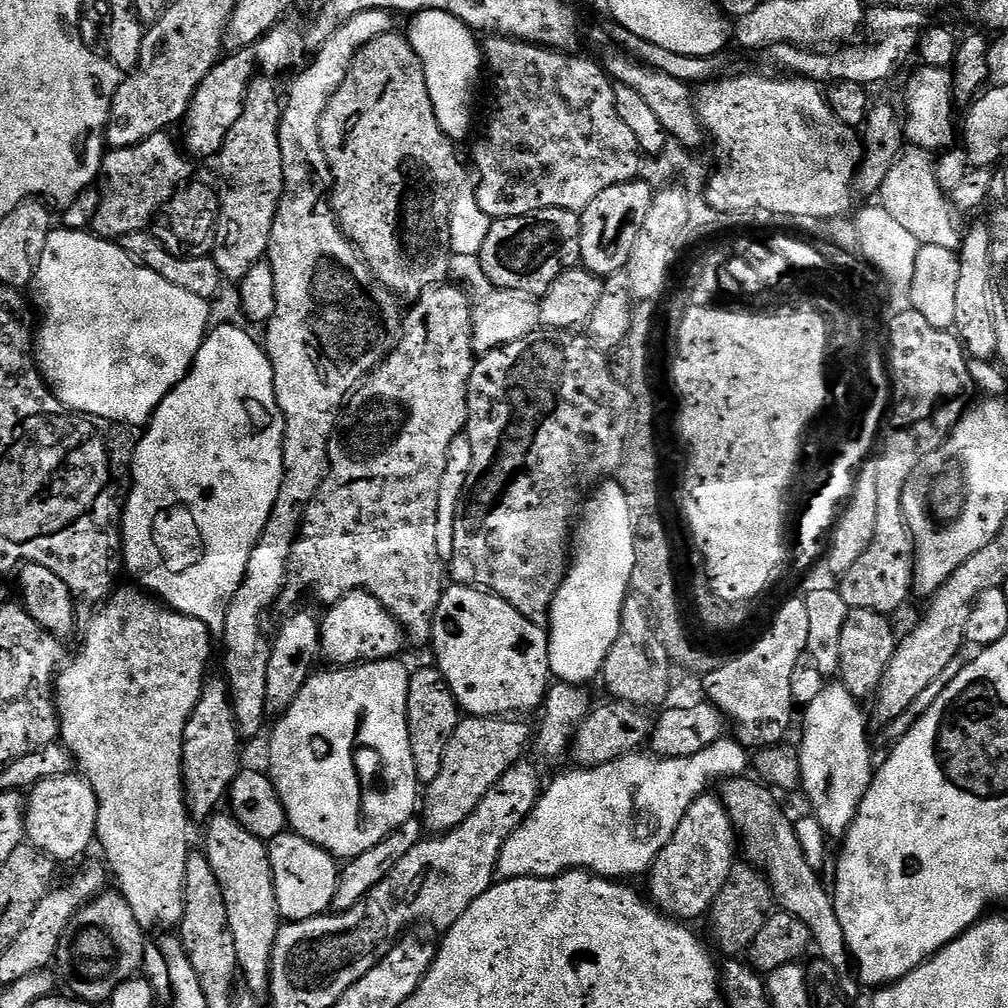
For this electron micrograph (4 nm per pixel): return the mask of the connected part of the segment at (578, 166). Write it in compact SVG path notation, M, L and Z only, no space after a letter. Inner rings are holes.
M495 34L489 35L487 39L483 41L482 52L486 57L487 75L492 75L492 105L488 108L488 125L485 126L484 133L480 136L480 141L478 141L472 148L472 160L476 163L477 170L480 171L480 180L478 179L478 187L476 189L478 206L481 207L492 220L505 220L506 218L514 218L515 216L525 216L531 212L546 210L547 208L561 208L567 212L580 214L583 213L586 206L590 206L590 202L594 202L594 198L598 198L598 194L602 194L602 190L610 190L610 186L614 186L615 184L629 184L630 181L637 179L637 177L641 175L640 160L642 161L642 153L640 151L640 147L638 146L638 138L634 138L634 133L626 127L626 122L622 122L622 118L618 118L618 106L614 106L614 94L616 93L616 89L608 73L604 71L603 67L601 67L597 61L595 64L594 61L587 60L586 57L580 56L581 54L556 52L552 48L543 48L537 44L527 44L521 40L511 40L508 36L497 36Z

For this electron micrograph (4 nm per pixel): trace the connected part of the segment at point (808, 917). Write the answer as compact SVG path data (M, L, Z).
M728 778L719 785L718 795L725 810L730 814L735 831L742 841L742 848L748 851L753 865L759 868L768 878L772 887L775 903L783 911L794 914L810 930L815 947L820 947L819 959L830 962L838 974L840 989L845 997L853 998L862 991L862 985L854 971L854 961L848 951L848 943L842 930L842 922L838 922L836 901L833 893L824 889L820 881L821 873L810 866L806 854L803 853L802 843L795 833L795 823L784 817L782 809L776 805L771 791L763 783L755 779Z

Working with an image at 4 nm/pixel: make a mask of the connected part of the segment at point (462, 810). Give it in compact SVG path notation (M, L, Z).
M468 716L461 719L460 725L450 734L450 742L446 742L446 754L442 754L442 770L438 770L438 778L426 786L425 794L422 796L422 823L429 833L443 834L456 828L482 802L482 798L506 774L508 768L513 768L515 764L521 763L524 747L528 744L528 739L533 739L534 732L528 729L528 724L524 718L509 718L508 716Z

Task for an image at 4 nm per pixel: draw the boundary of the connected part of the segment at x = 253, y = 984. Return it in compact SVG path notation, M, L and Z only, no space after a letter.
M228 810L217 811L207 821L206 827L208 837L204 840L202 851L214 870L214 878L218 878L218 886L222 886L222 898L226 898L226 918L230 918L230 930L234 934L236 966L242 977L243 987L257 998L267 997L272 977L274 942L282 923L278 898L274 894L274 874L270 870L268 845L254 834L250 834L250 830L246 830L246 826L242 826L242 822L238 822Z

